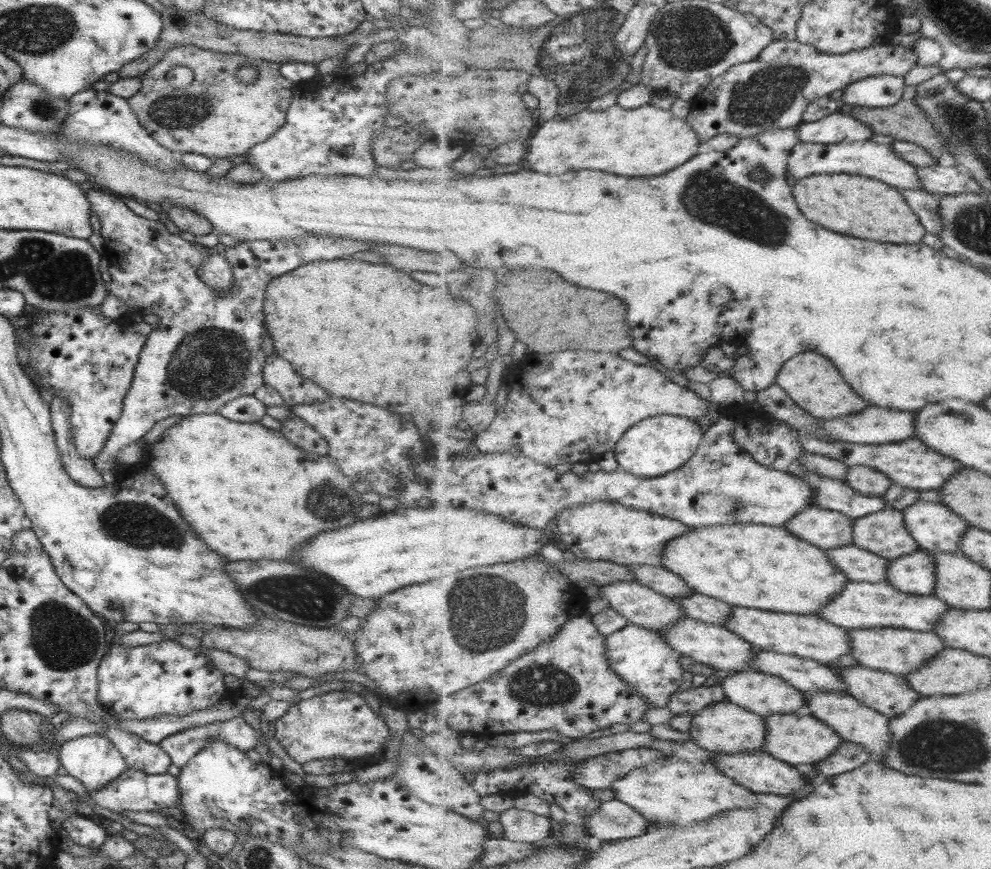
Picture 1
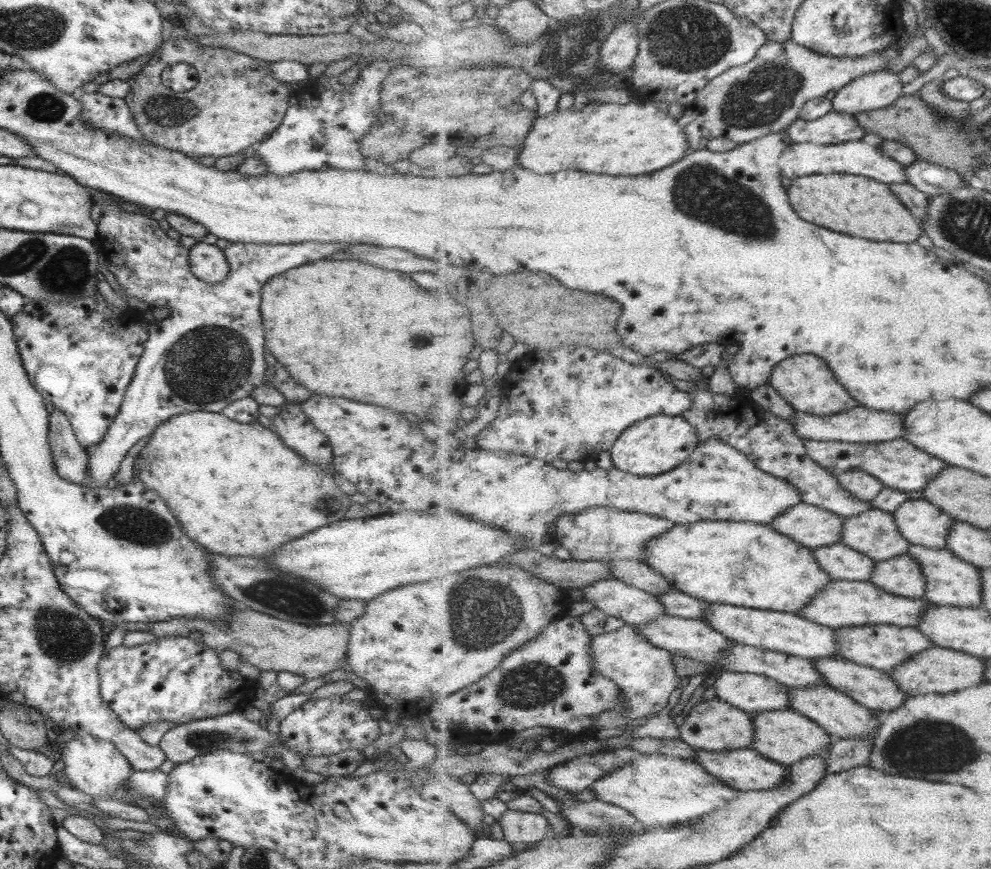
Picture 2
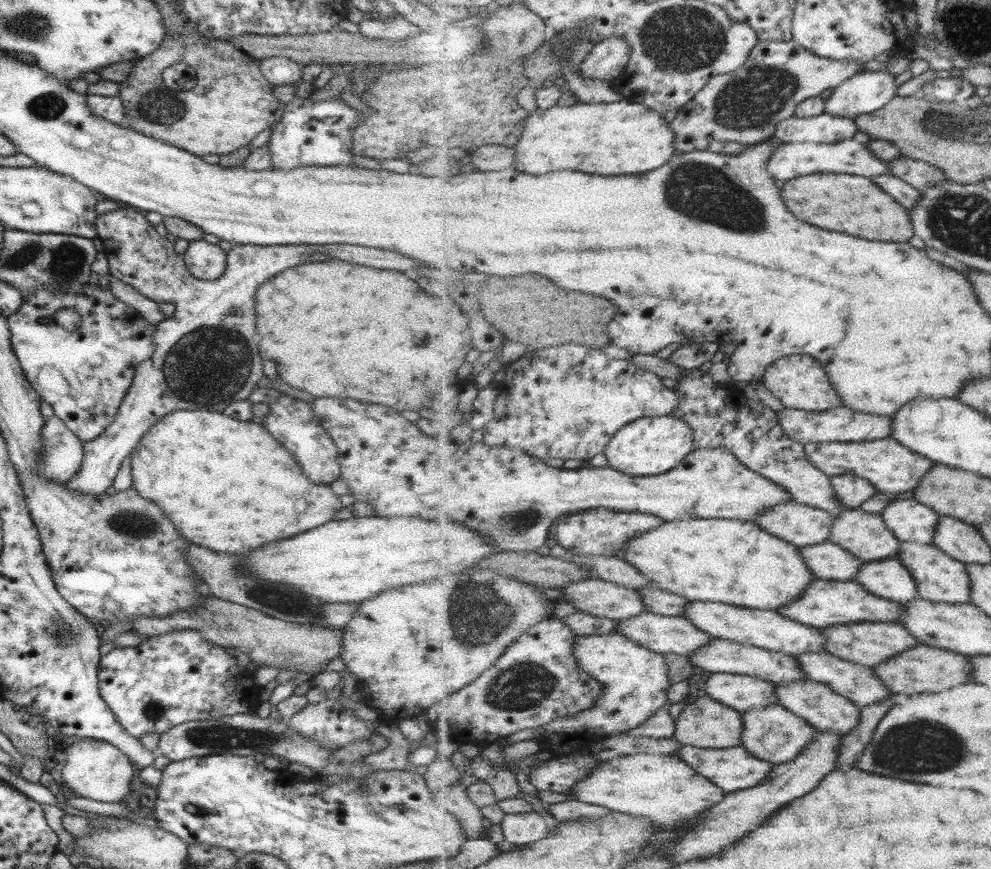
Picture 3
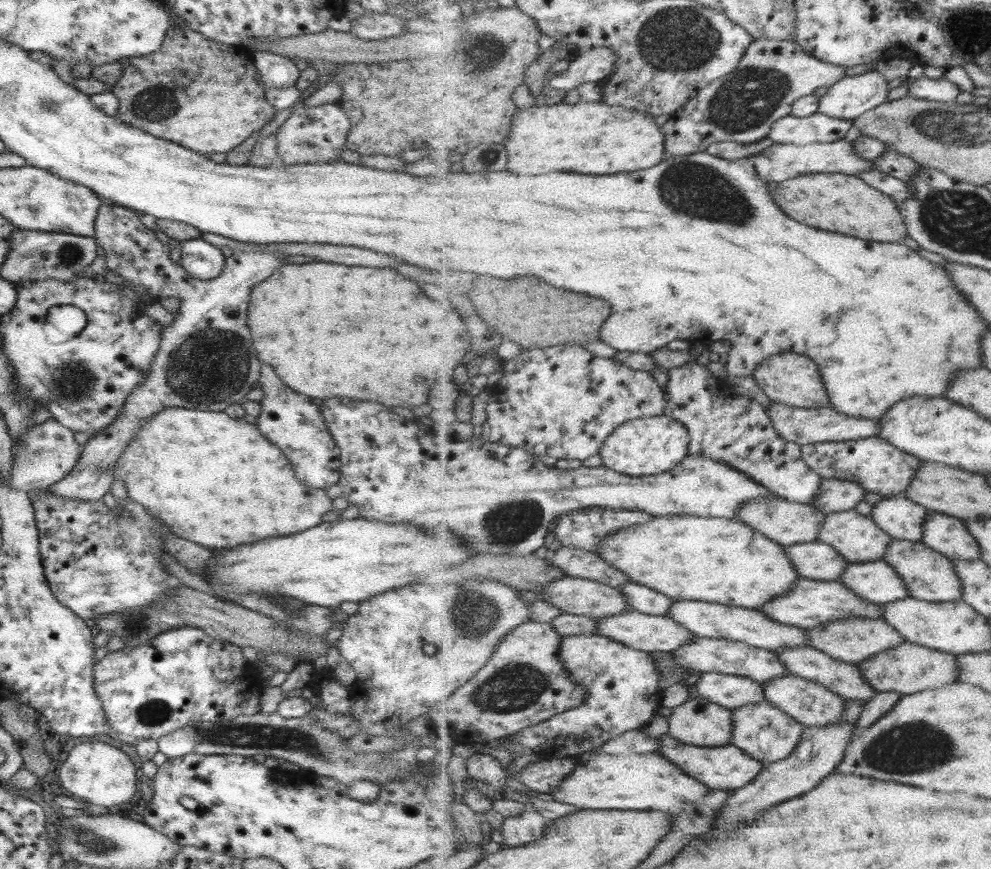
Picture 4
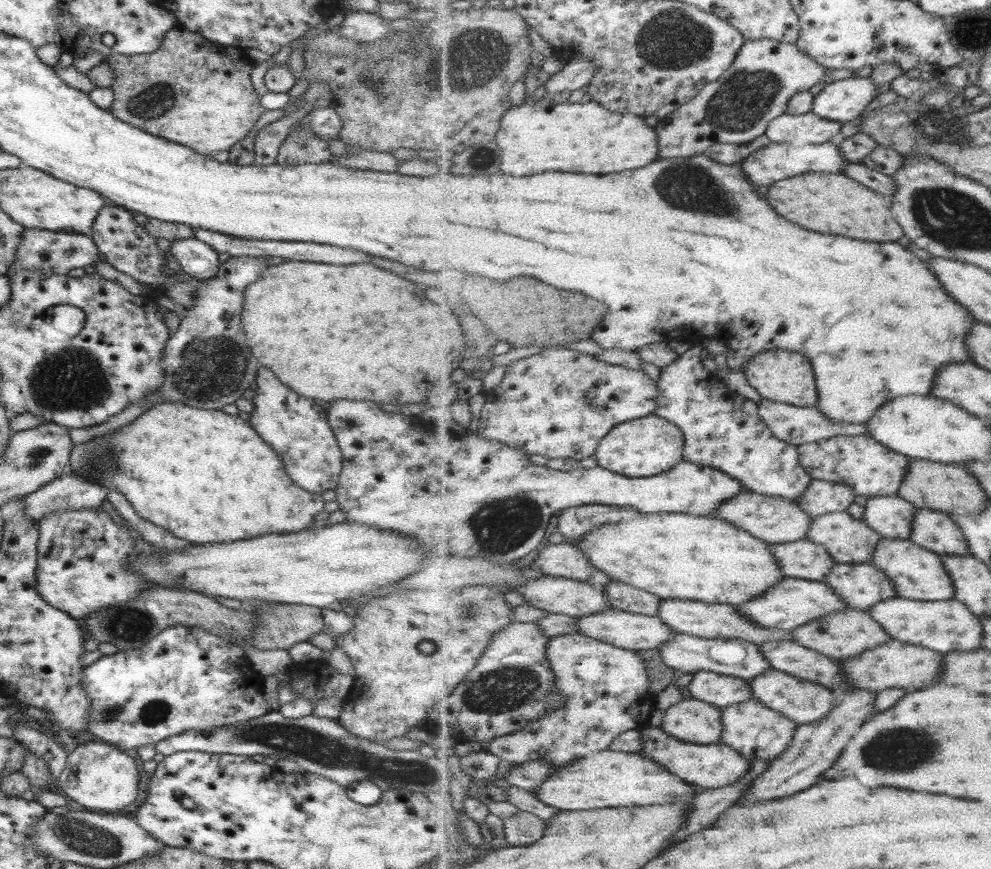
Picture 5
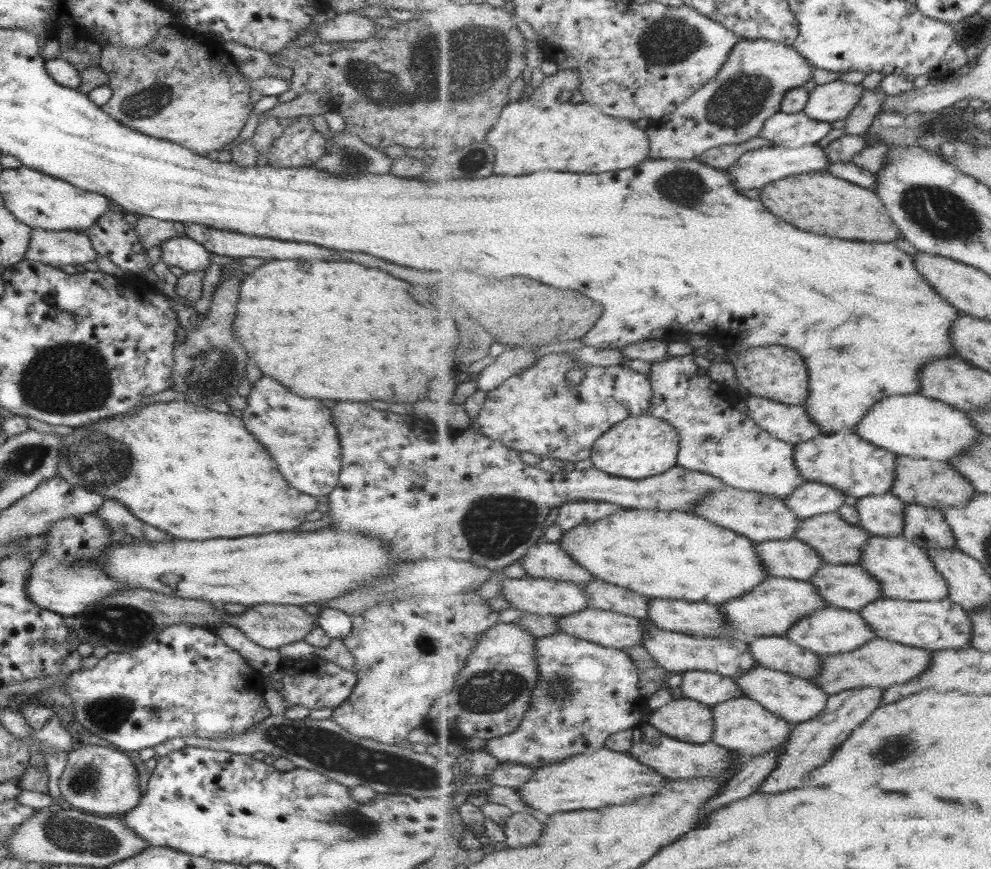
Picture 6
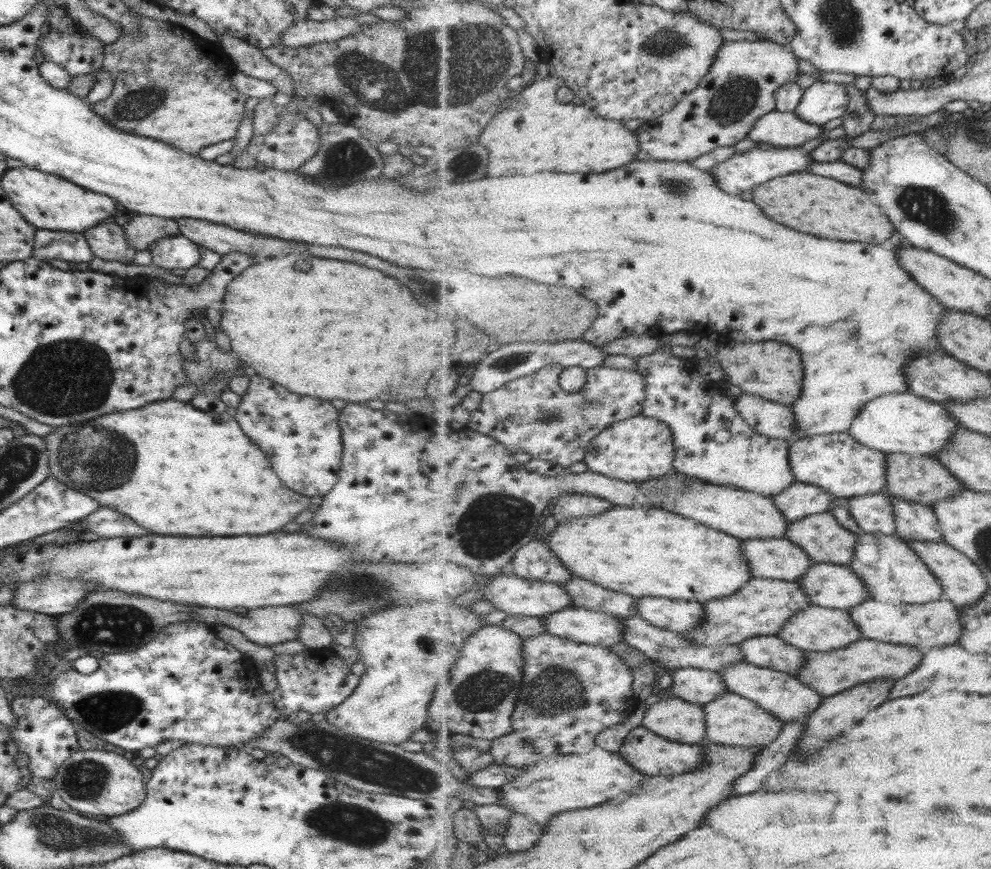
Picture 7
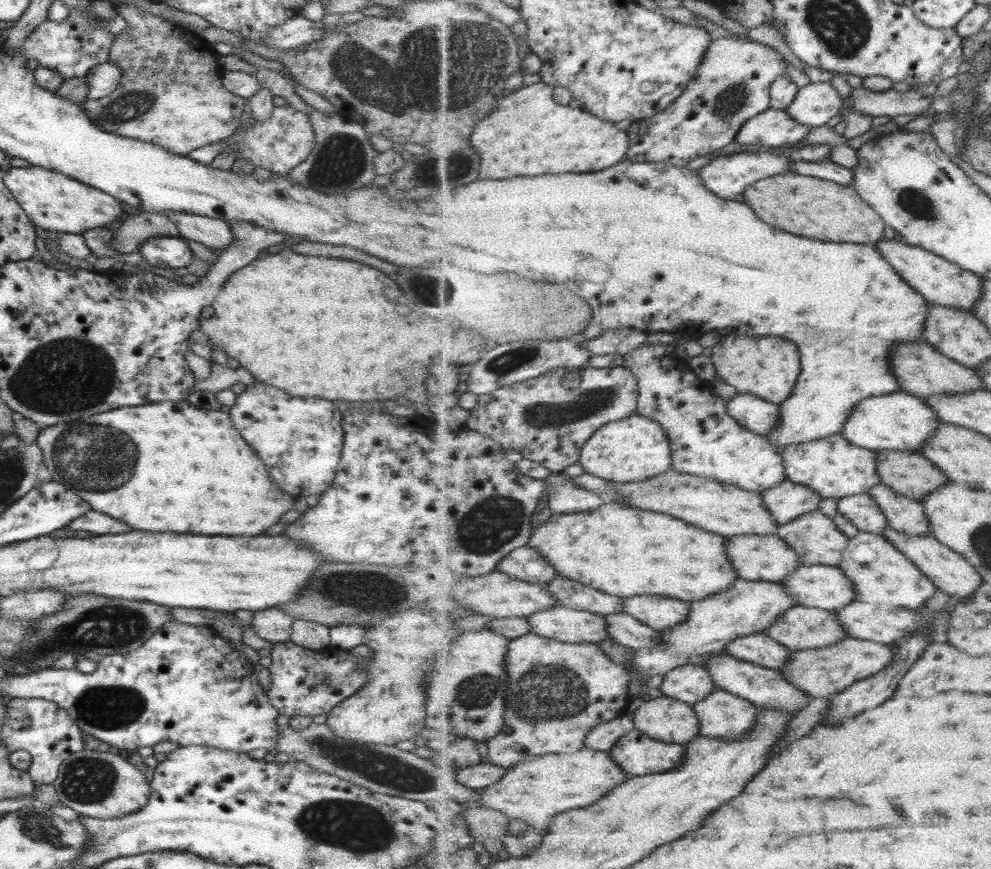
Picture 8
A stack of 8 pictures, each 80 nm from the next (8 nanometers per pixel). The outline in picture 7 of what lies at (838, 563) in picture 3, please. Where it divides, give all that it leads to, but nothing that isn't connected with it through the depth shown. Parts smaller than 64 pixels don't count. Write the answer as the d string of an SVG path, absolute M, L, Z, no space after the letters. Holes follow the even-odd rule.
M785 538L742 540L755 578L797 581L815 563L799 544Z

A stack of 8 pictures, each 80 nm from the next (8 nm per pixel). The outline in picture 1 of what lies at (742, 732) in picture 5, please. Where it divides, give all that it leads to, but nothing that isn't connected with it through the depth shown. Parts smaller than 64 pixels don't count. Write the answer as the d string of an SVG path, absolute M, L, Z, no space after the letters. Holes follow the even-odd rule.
M809 713L774 714L764 717L764 721L767 734L762 750L802 768L827 759L845 742L826 722Z

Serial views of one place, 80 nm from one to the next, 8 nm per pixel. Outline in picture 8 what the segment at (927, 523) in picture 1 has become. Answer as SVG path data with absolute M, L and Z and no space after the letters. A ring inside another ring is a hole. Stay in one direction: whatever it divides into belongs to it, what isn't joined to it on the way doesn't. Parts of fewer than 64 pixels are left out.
M868 492L839 499L838 513L849 518L859 531L882 535L891 526L881 505Z

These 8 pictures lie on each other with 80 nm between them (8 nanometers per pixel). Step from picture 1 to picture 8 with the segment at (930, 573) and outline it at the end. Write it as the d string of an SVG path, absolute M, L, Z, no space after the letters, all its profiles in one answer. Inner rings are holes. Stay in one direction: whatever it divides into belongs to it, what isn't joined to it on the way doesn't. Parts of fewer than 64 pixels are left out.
M803 565L781 583L803 606L836 611L856 600L856 585L838 566Z

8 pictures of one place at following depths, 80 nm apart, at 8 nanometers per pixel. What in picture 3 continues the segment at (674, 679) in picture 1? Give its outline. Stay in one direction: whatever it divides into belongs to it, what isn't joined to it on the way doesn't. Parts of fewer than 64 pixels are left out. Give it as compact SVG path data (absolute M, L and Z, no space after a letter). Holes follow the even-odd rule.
M615 632L580 636L575 640L574 657L580 667L604 684L603 694L593 708L554 720L537 727L536 740L552 757L584 752L612 734L628 732L641 726L668 702L671 688L669 668L662 652L641 647L635 641Z

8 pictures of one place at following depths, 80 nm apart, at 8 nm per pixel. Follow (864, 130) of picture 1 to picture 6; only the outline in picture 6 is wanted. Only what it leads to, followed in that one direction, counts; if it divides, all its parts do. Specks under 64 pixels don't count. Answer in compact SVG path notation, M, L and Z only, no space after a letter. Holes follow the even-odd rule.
M779 111L767 120L760 136L767 137L777 146L802 148L823 140L831 130L831 123L815 120L803 111L797 114Z

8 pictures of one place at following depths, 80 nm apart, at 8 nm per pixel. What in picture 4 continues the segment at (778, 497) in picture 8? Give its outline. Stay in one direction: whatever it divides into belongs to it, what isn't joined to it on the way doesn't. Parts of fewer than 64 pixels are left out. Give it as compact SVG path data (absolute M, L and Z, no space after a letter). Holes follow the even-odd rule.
M827 478L823 480L819 498L813 507L827 513L849 511L860 506L868 490L855 480L839 480Z

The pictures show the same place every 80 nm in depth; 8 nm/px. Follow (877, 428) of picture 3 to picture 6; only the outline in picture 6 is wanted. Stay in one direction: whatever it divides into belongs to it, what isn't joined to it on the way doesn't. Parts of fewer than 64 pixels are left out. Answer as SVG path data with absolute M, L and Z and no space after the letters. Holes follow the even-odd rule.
M753 394L747 396L746 400L752 419L756 420L761 428L790 445L804 443L827 434L822 432L820 425L809 416L804 405L783 404L781 401Z

